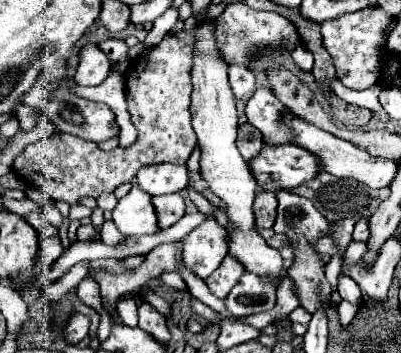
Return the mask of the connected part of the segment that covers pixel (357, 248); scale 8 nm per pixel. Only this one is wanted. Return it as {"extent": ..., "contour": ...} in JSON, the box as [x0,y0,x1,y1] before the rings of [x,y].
{"extent":[345,241,365,265],"contour":[[[351,241],[349,247],[347,247],[347,253],[345,253],[347,265],[353,265],[355,261],[359,261],[363,253],[365,253],[365,243],[355,243],[355,241]]]}

